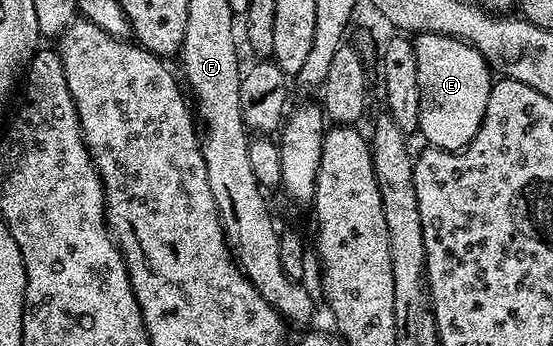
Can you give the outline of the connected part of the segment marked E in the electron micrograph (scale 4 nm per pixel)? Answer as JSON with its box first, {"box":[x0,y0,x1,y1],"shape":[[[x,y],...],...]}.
{"box":[413,32,493,151],"shape":[[[422,32],[413,40],[413,49],[415,50],[415,60],[419,65],[419,122],[417,127],[419,129],[419,136],[425,139],[426,145],[443,148],[449,151],[457,151],[460,148],[465,148],[469,144],[471,138],[475,136],[481,122],[483,114],[487,110],[487,98],[489,91],[493,88],[493,80],[491,79],[491,69],[489,64],[483,58],[483,54],[479,54],[479,50],[473,47],[472,44],[457,39],[456,36],[450,36],[443,32]]]}

